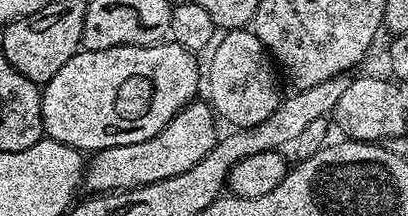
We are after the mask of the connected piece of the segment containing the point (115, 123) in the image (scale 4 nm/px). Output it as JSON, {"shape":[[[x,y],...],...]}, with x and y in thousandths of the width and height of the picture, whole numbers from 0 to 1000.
{"shape":[[[400,185],[377,213],[287,213],[252,231],[194,227],[191,245],[179,250],[167,278],[167,296],[157,296],[157,315],[147,315],[147,333],[137,333],[137,352],[127,352],[127,370],[118,370],[100,403],[103,593],[110,634],[135,639],[142,657],[154,657],[203,704],[238,704],[304,667],[343,667],[343,648],[373,648],[373,630],[382,630],[382,611],[392,611],[402,593],[402,574],[412,574],[422,556],[422,537],[431,537],[431,519],[451,505],[463,472],[478,468],[483,435],[475,431],[485,417],[485,287],[475,269],[483,264],[468,236],[451,227],[449,213],[434,213],[422,185]]]}

